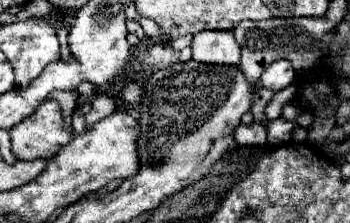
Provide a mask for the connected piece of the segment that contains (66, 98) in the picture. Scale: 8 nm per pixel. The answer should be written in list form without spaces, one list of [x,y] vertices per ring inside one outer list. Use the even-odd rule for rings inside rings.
[[[54,91],[50,97],[56,99],[62,105],[66,127],[72,129],[70,125],[72,125],[72,113],[74,113],[74,107],[76,107],[76,93],[72,93],[72,91]]]

